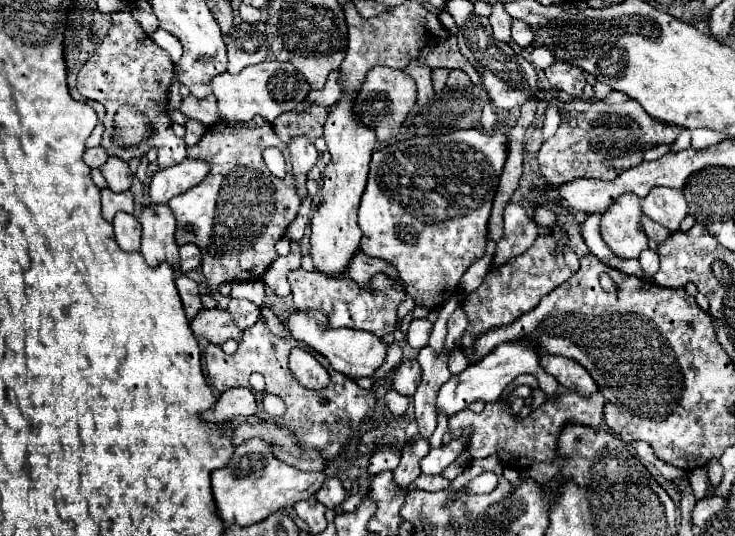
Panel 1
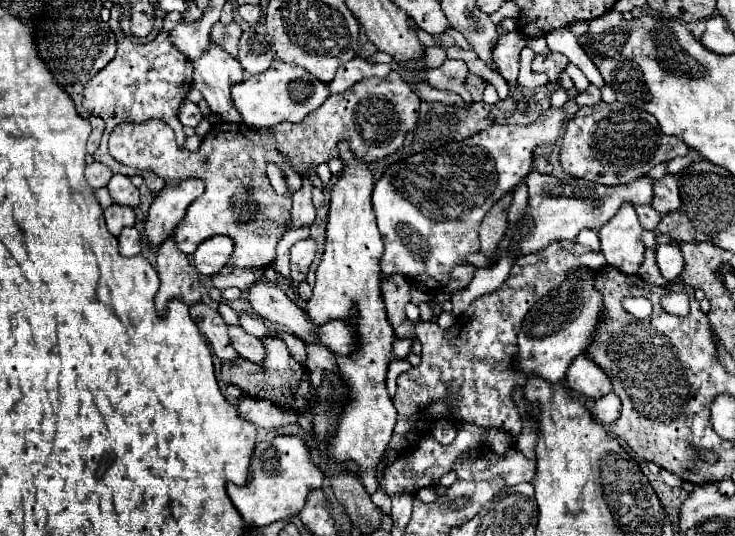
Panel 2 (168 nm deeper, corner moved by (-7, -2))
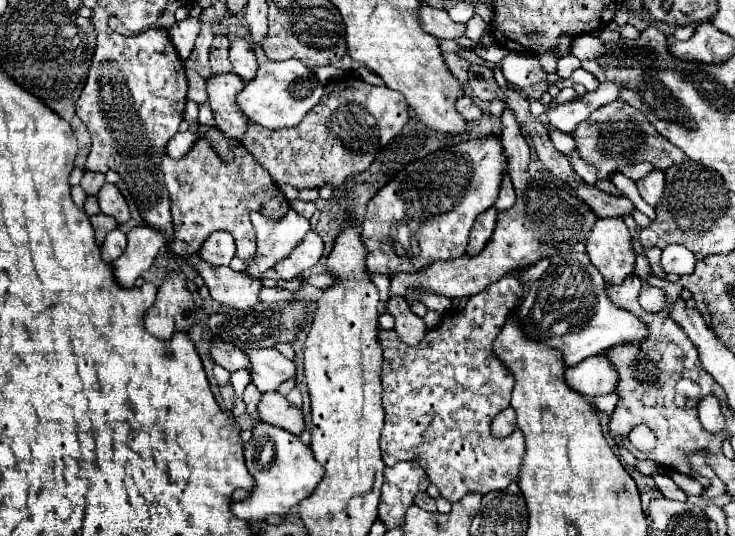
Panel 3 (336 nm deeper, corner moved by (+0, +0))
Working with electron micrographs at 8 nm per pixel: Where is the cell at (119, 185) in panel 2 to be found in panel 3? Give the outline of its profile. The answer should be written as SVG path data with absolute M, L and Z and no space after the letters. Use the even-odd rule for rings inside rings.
M105 184L101 188L101 192L97 194L97 200L99 200L101 212L107 216L113 216L117 226L129 222L129 206L127 206L125 198L121 196L121 192L117 190L117 186Z

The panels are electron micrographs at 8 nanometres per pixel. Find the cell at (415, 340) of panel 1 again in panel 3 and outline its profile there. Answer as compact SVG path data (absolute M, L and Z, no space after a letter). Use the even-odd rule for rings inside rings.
M511 272L507 276L503 276L499 282L487 286L481 294L475 294L469 298L467 302L467 310L453 310L453 312L447 312L441 320L441 324L433 330L429 330L425 334L425 338L409 348L401 342L401 338L397 338L397 332L395 330L381 330L379 332L379 342L381 342L381 348L383 348L383 364L381 364L381 386L383 386L383 392L381 392L381 400L383 400L383 410L385 410L385 428L383 428L383 434L381 434L381 454L383 454L383 462L385 466L393 466L401 460L415 460L421 464L421 468L427 472L429 480L439 488L441 496L447 498L451 504L453 502L459 502L465 494L487 494L491 490L497 490L497 488L505 488L509 486L511 482L517 480L517 474L519 474L519 468L521 468L521 460L523 460L523 454L525 454L525 440L522 432L516 429L512 435L506 438L495 438L491 434L491 422L493 418L505 410L509 406L509 400L511 400L511 390L513 390L513 376L509 374L509 370L491 354L491 346L493 346L493 340L497 338L497 334L501 332L505 320L509 318L511 310L515 308L515 304L521 300L523 296L523 286L521 282L517 280L517 272Z

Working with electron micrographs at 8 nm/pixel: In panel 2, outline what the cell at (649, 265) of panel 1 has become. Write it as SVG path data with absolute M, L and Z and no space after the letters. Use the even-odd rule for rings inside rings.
M662 244L656 248L656 262L666 280L674 280L684 266L682 252L676 244Z

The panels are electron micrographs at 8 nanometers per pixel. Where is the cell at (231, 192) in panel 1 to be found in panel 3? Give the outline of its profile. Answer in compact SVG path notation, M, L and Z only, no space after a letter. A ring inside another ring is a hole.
M199 138L187 156L181 160L163 158L163 176L171 194L171 214L175 226L175 242L171 244L177 256L199 252L201 244L213 230L233 232L237 240L237 256L243 262L251 262L255 254L255 232L249 214L255 210L263 216L279 220L287 214L289 202L273 184L269 172L259 166L253 156L239 144L235 148L235 160L225 164L205 138Z

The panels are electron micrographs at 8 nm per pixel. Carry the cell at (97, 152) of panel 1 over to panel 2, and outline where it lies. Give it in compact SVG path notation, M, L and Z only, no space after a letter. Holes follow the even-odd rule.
M92 162L86 166L86 180L92 188L102 188L108 184L108 180L112 178L112 170L106 164L100 162Z

